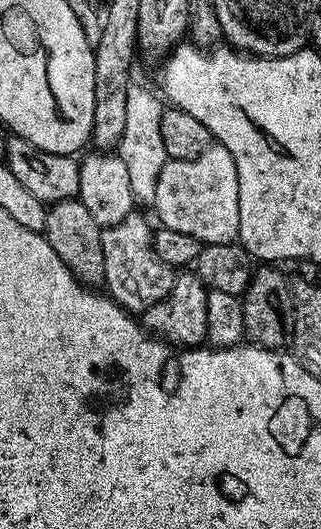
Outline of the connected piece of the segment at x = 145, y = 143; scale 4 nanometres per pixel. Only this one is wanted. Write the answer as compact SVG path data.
M132 84L128 90L127 117L124 121L124 133L121 134L116 154L127 167L128 178L134 199L137 203L152 206L155 202L156 183L160 171L169 160L164 148L164 138L161 137L160 120L163 118L165 107L159 98L144 86Z

